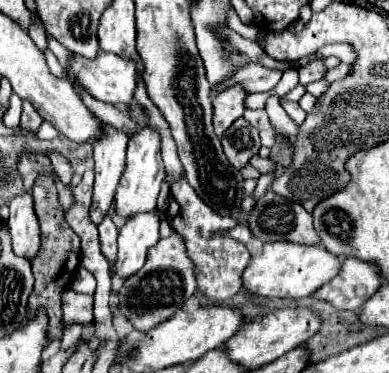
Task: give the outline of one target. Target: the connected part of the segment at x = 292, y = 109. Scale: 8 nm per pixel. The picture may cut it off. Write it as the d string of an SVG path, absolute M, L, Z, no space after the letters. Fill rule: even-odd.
M281 99L280 101L281 105L283 105L283 109L287 111L287 115L289 115L289 117L291 117L291 119L293 119L295 123L299 123L299 125L301 125L307 113L305 113L305 111L303 111L303 109L301 109L301 107L297 105L297 102L288 101L284 99Z

